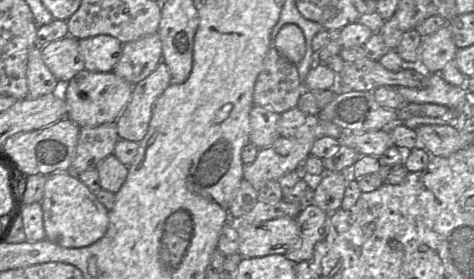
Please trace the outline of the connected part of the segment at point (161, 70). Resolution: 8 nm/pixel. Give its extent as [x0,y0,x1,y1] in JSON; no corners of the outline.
[114,61,171,143]

